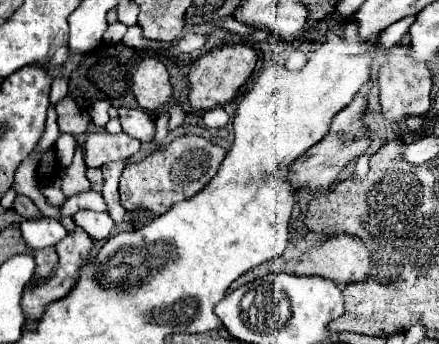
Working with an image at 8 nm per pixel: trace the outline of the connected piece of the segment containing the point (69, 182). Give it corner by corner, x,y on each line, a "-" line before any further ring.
78,148
72,164
62,174
62,192
66,196
74,196
74,194
88,192
88,190
90,190
90,182
86,178
86,166
84,166
84,158
82,158
82,150

